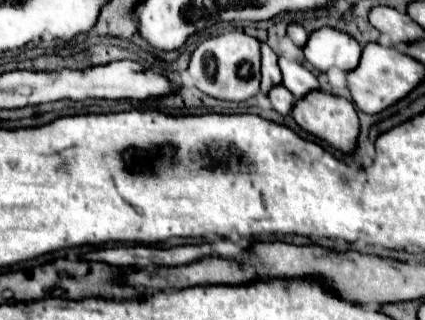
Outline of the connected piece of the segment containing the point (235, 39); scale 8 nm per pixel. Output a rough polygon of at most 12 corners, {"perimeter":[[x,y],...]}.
{"perimeter":[[238,31],[206,39],[188,73],[214,99],[260,91],[260,43]]}

